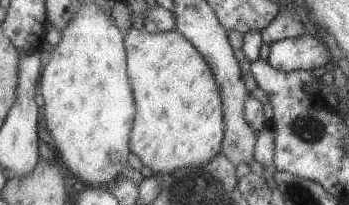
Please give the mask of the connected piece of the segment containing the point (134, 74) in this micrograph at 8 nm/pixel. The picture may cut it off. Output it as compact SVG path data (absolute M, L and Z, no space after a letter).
M130 28L124 34L127 71L133 89L136 115L131 131L129 146L143 166L149 167L154 175L172 173L181 167L201 166L222 152L225 139L225 113L223 99L211 67L201 53L176 30L147 32Z

